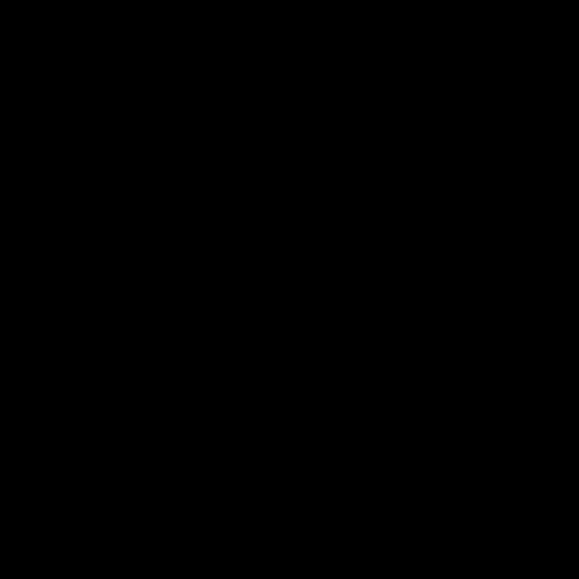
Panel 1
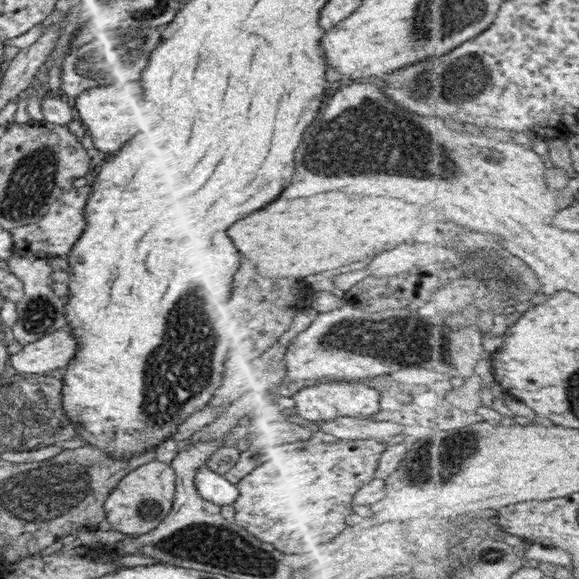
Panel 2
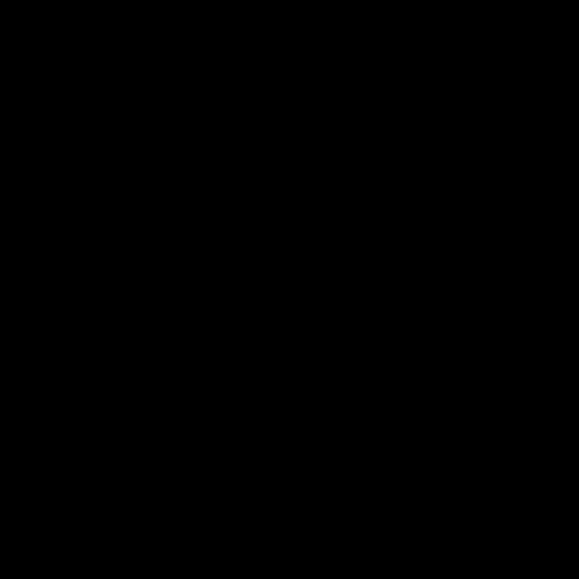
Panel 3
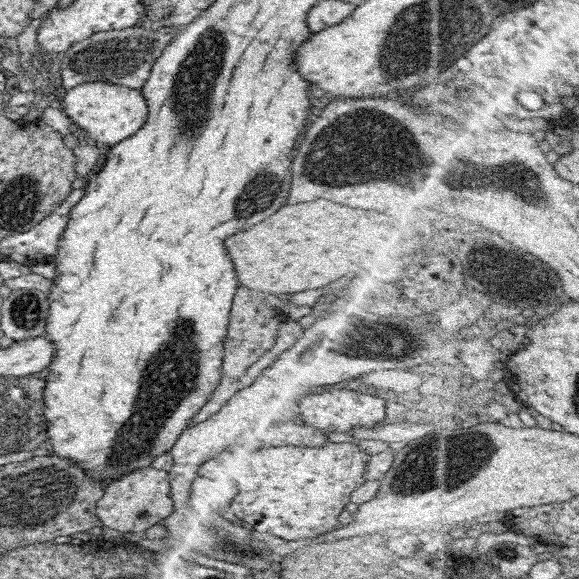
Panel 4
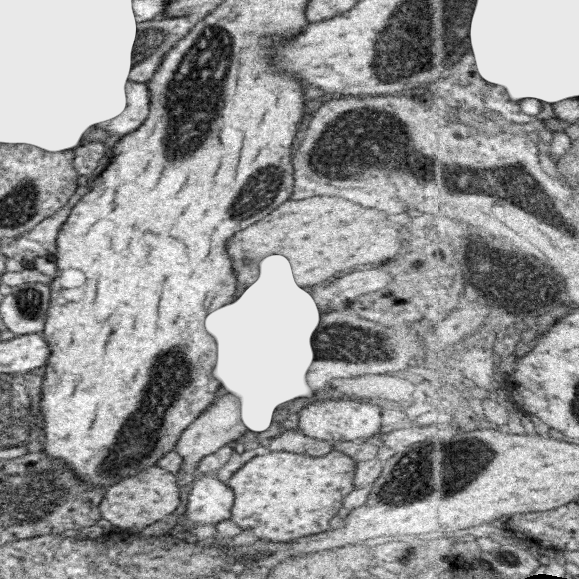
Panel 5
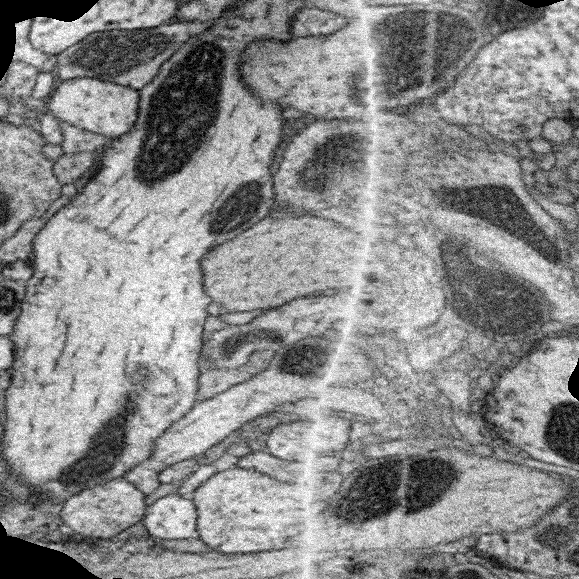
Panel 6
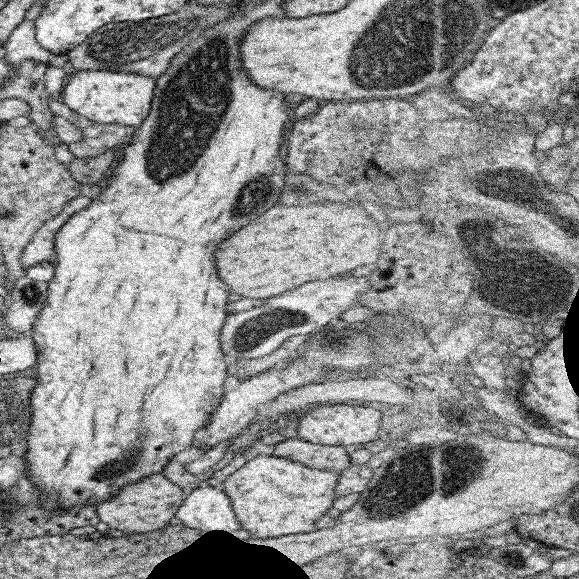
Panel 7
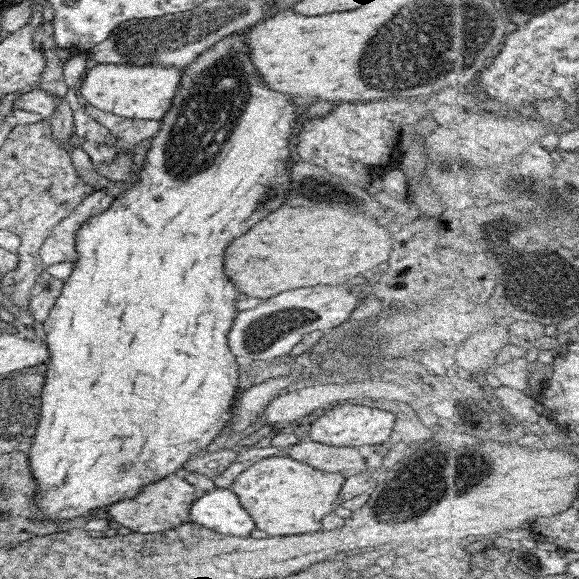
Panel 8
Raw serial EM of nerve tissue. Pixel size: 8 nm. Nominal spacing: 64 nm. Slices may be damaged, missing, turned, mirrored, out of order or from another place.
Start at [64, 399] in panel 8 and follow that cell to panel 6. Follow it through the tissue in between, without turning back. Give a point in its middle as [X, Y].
[108, 346]

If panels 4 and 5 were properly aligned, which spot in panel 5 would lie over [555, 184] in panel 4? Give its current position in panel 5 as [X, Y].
[551, 189]

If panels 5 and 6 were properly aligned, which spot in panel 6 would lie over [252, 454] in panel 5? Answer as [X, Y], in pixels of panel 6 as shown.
[219, 468]

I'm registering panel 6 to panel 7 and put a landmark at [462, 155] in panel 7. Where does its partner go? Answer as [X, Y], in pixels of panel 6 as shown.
[447, 172]

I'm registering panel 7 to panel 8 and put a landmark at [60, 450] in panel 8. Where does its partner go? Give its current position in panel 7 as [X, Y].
[46, 455]

